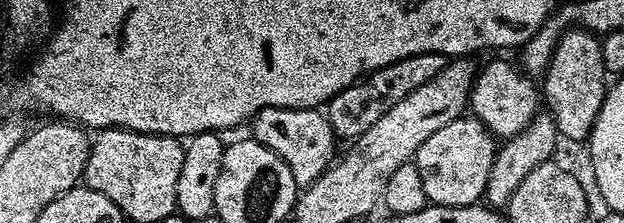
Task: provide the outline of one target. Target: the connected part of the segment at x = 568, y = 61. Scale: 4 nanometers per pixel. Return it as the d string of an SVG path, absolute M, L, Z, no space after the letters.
M573 28L561 34L558 44L554 48L552 58L548 61L548 68L542 75L542 94L546 99L547 113L551 114L556 133L561 139L569 138L572 142L583 143L594 128L594 120L598 120L598 112L602 108L602 100L606 93L606 71L602 60L601 39L590 30Z

